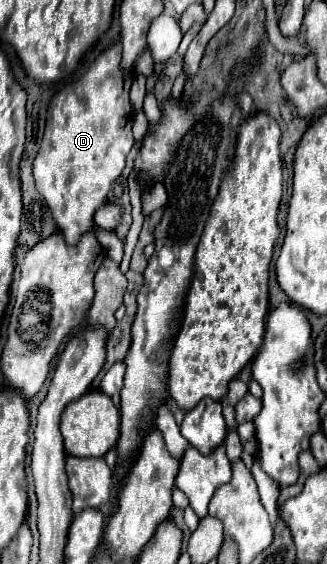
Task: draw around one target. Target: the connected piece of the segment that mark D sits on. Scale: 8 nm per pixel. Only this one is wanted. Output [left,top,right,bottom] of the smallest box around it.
[33,42,135,244]

